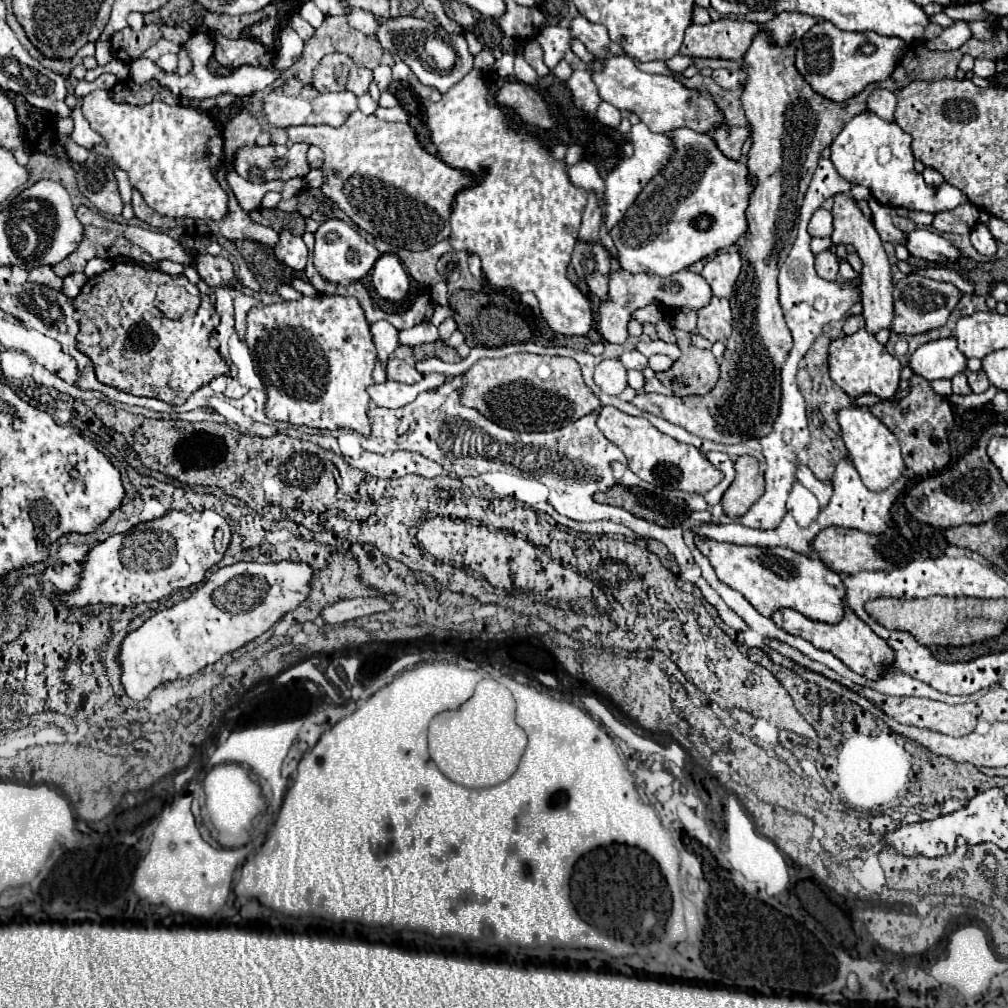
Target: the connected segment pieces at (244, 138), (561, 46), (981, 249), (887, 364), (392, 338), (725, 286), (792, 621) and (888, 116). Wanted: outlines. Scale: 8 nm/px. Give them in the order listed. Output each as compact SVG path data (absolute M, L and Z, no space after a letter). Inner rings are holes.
M242 109L234 121L228 121L224 127L224 161L230 163L234 153L242 145L270 145L272 137L268 131L262 129L258 119Z
M542 27L540 33L536 35L536 41L540 43L544 51L544 65L548 69L554 69L558 61L562 61L564 53L570 49L570 29L564 27Z
M978 223L972 233L970 233L970 239L972 239L972 245L976 247L978 253L986 255L986 257L994 257L996 255L996 239L992 237L992 233L988 231L986 225Z
M858 329L852 335L842 335L834 339L828 347L828 371L830 379L850 397L858 397L862 393L876 393L882 399L894 399L894 393L900 383L900 369L896 357L892 357L882 343L874 339L866 329Z
M376 321L372 325L372 337L374 337L374 345L376 345L377 350L372 376L375 383L383 383L387 380L385 365L389 355L392 355L394 349L400 345L398 331L388 321Z
M738 251L718 253L714 259L710 259L704 265L700 275L706 279L706 283L710 285L716 297L730 297L734 283L740 275L740 267L742 267L742 261Z
M848 607L844 609L842 621L836 623L836 625L822 623L822 621L812 621L812 619L804 617L802 613L794 611L794 609L778 609L778 611L774 611L772 621L780 629L810 641L816 649L822 649L822 651L828 651L828 653L836 655L846 667L850 667L852 671L856 671L858 675L864 675L864 677L880 677L884 673L884 669L894 659L894 651L888 647L888 643L882 637L878 637L862 619L858 619L854 615L854 611L848 609Z
M874 89L868 97L868 111L876 113L884 121L894 121L896 109L896 95L888 89Z

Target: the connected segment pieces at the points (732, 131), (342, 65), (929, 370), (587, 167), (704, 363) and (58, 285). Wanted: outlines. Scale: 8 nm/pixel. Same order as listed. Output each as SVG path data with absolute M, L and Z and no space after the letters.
M720 125L712 131L712 137L716 145L726 153L726 157L736 157L740 153L744 141L752 135L750 127L730 127L730 125Z
M330 53L322 57L318 67L314 69L310 85L320 91L352 91L354 95L362 95L368 91L372 81L372 71L366 67L358 67L344 53Z
M948 337L920 345L910 355L908 367L928 381L952 379L956 373L964 371L966 357L958 351L954 337Z
M580 161L576 165L568 167L568 177L576 187L582 187L586 191L596 191L598 197L602 197L602 189L604 189L604 181L598 175L596 167L588 161Z
M674 329L682 357L667 371L657 372L656 378L671 387L679 397L706 395L718 381L718 363L710 349L698 349L690 341L690 333Z
M42 265L42 267L36 267L30 271L28 275L28 281L32 283L38 283L38 285L46 285L46 287L52 287L56 291L60 291L63 285L63 279L60 279L50 265Z

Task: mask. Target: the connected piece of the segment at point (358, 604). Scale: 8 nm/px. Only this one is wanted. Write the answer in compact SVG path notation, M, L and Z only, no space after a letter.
M358 597L358 599L346 599L338 601L326 609L322 609L322 617L328 625L340 625L346 621L354 621L358 617L366 617L380 611L394 609L390 599L384 597Z

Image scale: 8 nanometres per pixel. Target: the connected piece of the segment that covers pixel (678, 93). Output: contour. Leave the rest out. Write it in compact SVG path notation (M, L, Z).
M610 55L602 59L600 71L590 71L594 83L598 85L600 97L606 103L622 111L632 111L640 117L642 123L648 125L654 133L668 133L670 129L688 127L698 133L708 133L712 127L722 123L722 113L714 105L712 97L706 91L694 91L684 87L678 79L666 75L644 73L636 67L634 59L628 55Z

